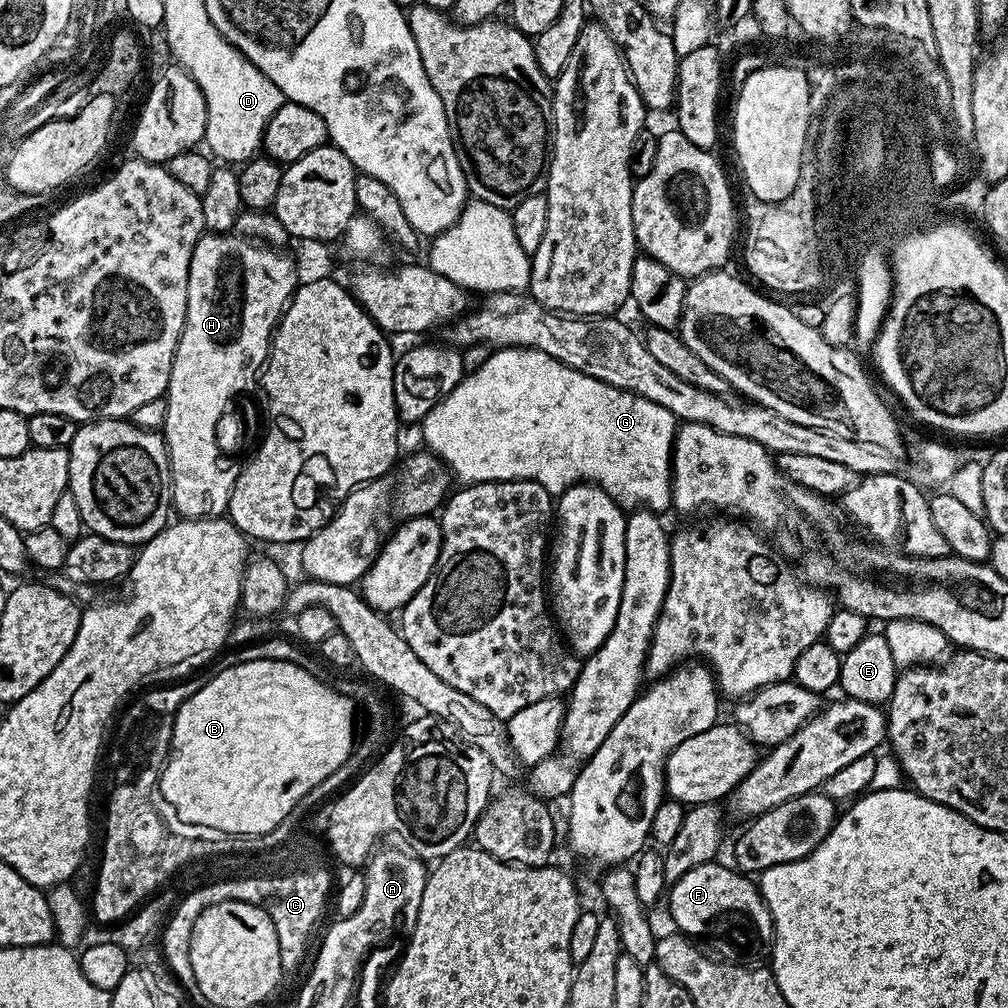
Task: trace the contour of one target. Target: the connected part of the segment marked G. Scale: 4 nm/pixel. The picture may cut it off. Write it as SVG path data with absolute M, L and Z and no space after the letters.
M501 348L493 351L492 357L476 372L467 373L461 383L444 400L426 414L422 421L424 428L424 440L427 451L439 456L447 466L449 473L461 485L481 484L482 482L494 482L495 480L533 480L538 482L547 492L559 494L570 486L581 481L596 484L603 492L610 494L612 501L625 510L647 510L657 514L664 514L672 508L672 446L676 443L678 421L676 415L666 406L658 406L658 402L650 402L646 398L636 395L635 392L627 392L621 388L610 386L598 378L590 378L554 358L550 354L539 352L536 348Z

